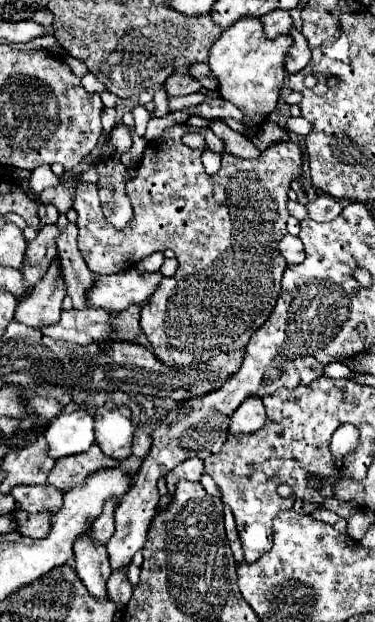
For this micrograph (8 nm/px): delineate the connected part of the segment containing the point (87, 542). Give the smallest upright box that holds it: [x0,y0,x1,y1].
[73,522,111,598]

